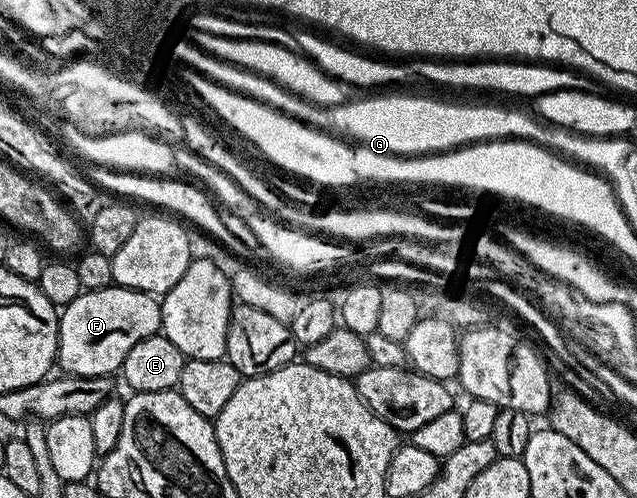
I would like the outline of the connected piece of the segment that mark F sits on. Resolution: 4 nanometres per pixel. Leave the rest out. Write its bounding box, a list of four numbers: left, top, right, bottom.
[57,285,163,378]

